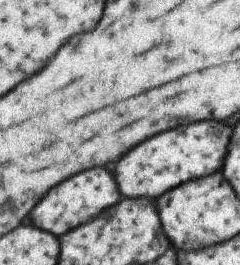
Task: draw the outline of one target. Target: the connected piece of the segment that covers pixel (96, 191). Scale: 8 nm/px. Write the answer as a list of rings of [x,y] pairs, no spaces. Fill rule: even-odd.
[[[89,169],[89,171],[81,171],[75,177],[59,183],[57,187],[53,187],[31,211],[31,221],[37,229],[57,235],[63,235],[69,229],[87,223],[91,219],[95,219],[103,209],[115,205],[119,201],[119,191],[115,187],[113,177],[109,175],[109,171],[105,169]]]

